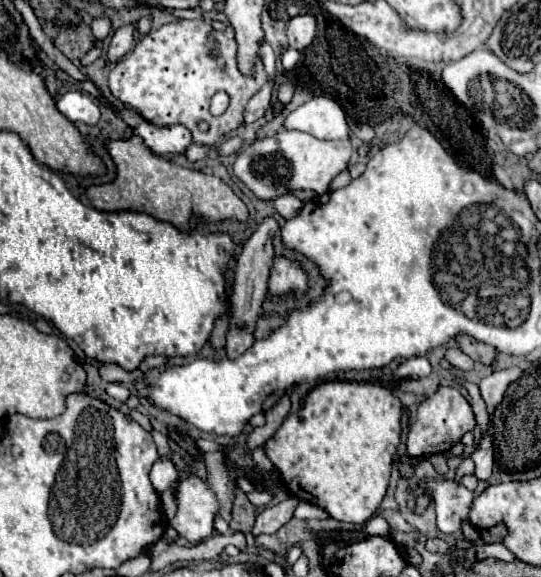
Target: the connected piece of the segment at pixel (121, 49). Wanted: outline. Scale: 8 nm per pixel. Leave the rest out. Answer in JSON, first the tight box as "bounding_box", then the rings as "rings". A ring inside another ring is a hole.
{"bounding_box":[107,24,135,64],"rings":[[[129,24],[129,26],[119,28],[119,30],[113,34],[113,40],[111,40],[109,48],[107,48],[107,64],[119,62],[119,60],[131,50],[133,32],[135,32],[135,24]]]}

